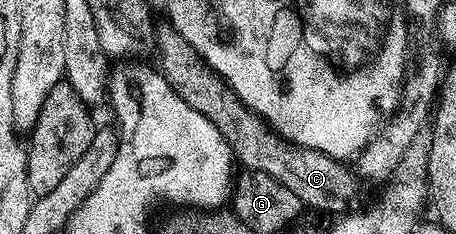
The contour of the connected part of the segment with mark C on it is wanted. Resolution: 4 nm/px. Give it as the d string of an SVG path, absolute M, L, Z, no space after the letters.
M172 24L164 25L158 25L155 30L155 55L161 61L159 73L184 102L191 104L195 112L203 112L203 116L207 116L207 120L219 128L223 140L227 140L229 149L233 151L234 159L246 170L275 176L279 184L291 188L291 192L299 196L302 207L330 210L333 216L344 215L350 209L349 201L357 194L358 175L353 175L345 167L348 165L344 161L318 150L308 150L306 146L296 146L294 142L286 142L264 118L239 100L225 79L201 59L199 52L195 52L195 48L183 40Z

